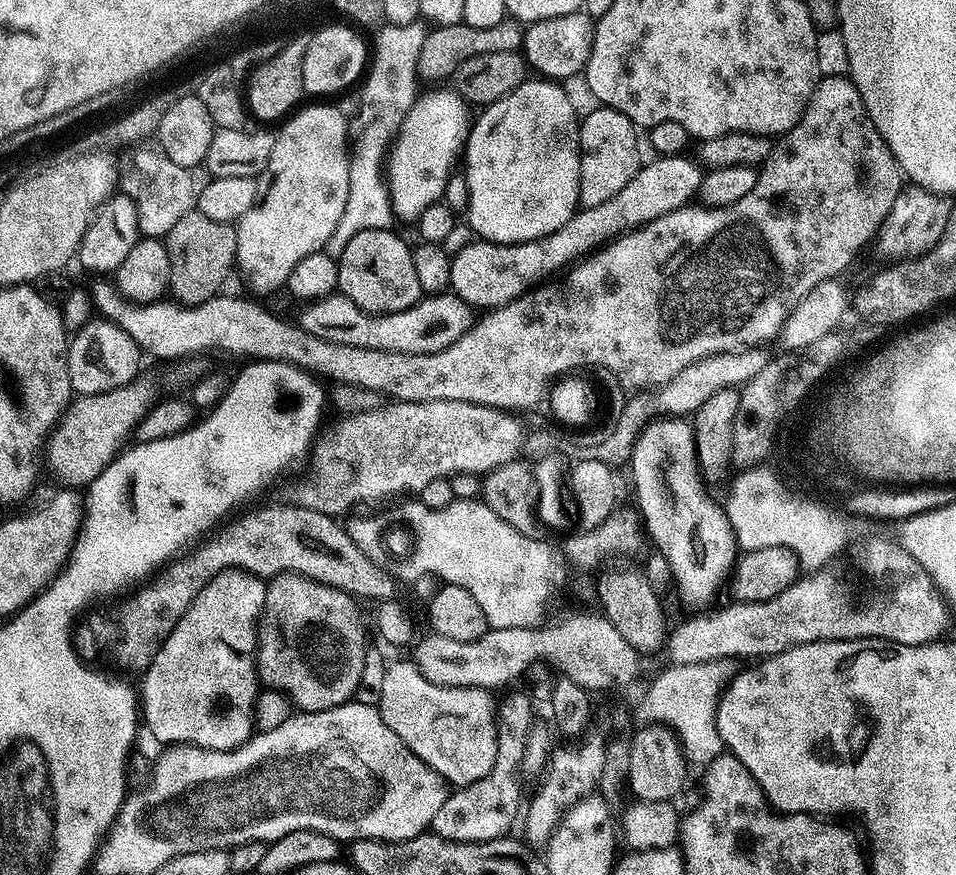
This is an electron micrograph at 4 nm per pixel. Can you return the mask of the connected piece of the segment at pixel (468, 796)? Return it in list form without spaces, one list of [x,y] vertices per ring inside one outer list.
[[[505,691],[504,697],[495,701],[496,706],[496,761],[492,772],[484,780],[473,784],[467,784],[464,788],[456,788],[449,791],[446,802],[438,806],[438,814],[434,814],[434,822],[430,825],[431,831],[442,839],[453,840],[456,843],[490,843],[499,841],[512,828],[512,823],[517,823],[522,812],[522,800],[520,804],[520,784],[512,775],[516,767],[524,760],[528,752],[528,731],[532,728],[532,708],[534,701],[527,691],[521,692]]]

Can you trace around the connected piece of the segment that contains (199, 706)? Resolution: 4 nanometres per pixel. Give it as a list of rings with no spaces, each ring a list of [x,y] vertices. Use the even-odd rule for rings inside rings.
[[[239,568],[219,572],[192,600],[174,630],[143,669],[142,720],[164,746],[191,746],[231,752],[251,740],[257,727],[256,700],[262,691],[258,671],[258,625],[268,593],[265,581]]]

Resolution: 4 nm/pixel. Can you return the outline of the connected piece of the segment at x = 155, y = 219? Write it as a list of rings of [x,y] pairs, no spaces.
[[[146,146],[131,149],[132,157],[128,160],[128,169],[119,173],[118,184],[123,195],[134,202],[141,233],[148,238],[164,238],[174,222],[178,222],[178,218],[196,211],[198,198],[208,185],[210,177],[203,167],[178,166],[159,147],[144,147]]]

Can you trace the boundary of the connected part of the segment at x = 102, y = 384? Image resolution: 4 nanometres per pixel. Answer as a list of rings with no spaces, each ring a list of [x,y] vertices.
[[[103,318],[89,320],[86,327],[71,337],[68,345],[68,365],[73,393],[93,396],[126,386],[141,375],[139,346],[117,324]]]

